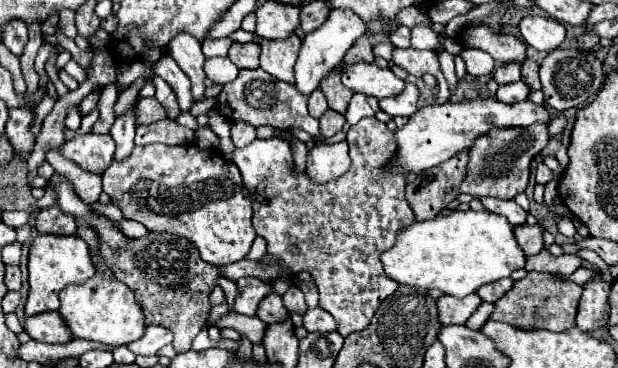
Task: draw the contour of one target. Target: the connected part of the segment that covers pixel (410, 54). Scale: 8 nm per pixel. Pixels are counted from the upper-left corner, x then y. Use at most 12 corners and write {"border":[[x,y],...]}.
{"border":[[393,48],[393,64],[413,76],[439,80],[435,102],[449,100],[449,88],[433,50]]}

